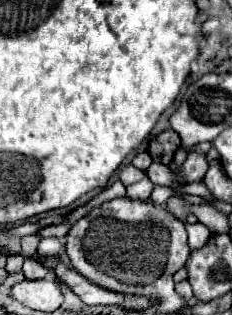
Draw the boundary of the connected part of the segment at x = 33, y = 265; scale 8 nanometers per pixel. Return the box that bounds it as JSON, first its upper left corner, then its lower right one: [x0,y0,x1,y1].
[23,257,49,281]

